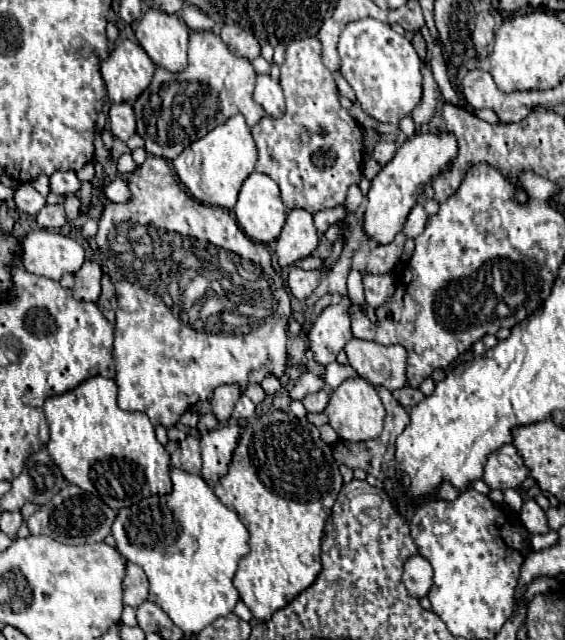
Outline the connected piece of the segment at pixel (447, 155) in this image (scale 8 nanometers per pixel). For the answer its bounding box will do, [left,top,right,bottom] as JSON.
[363,131,457,245]

